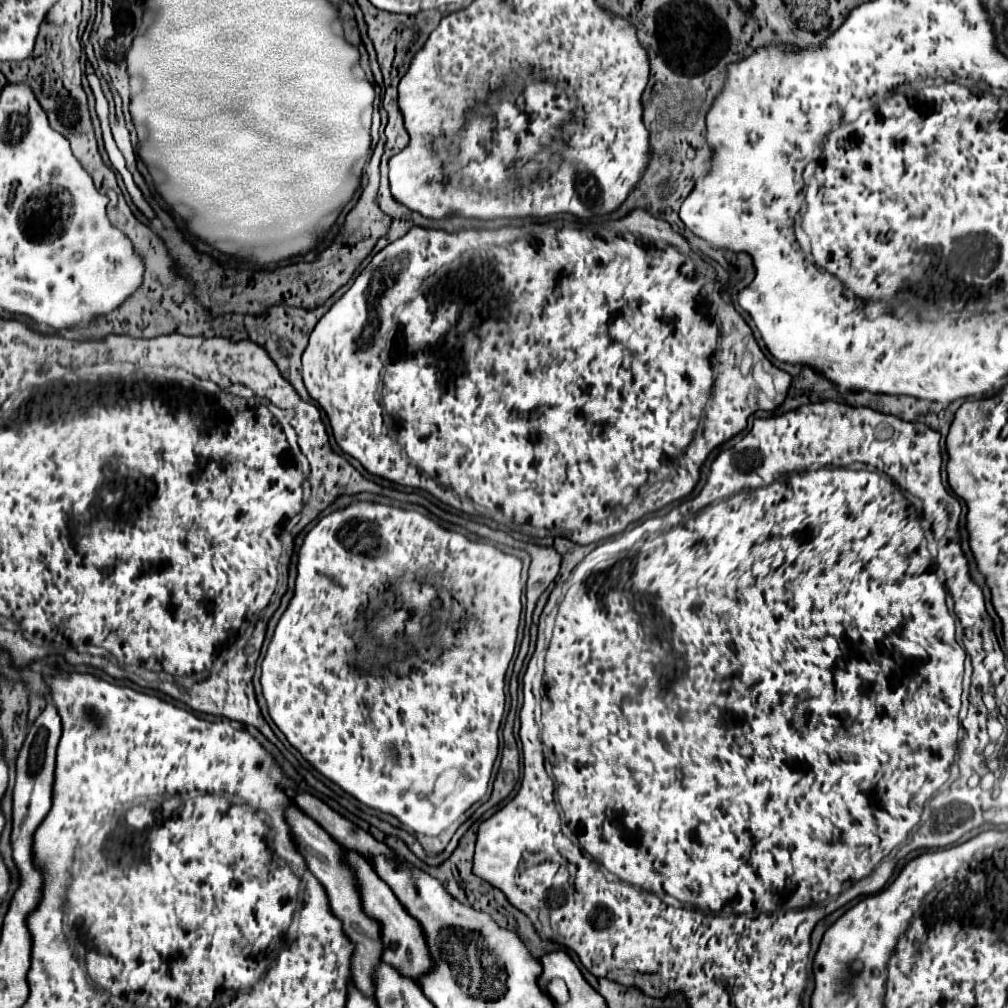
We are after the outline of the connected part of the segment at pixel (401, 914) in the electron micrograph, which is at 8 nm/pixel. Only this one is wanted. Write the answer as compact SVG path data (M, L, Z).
M347 852L347 860L355 870L357 884L361 888L365 914L369 914L373 920L381 924L381 934L385 938L383 962L389 962L389 966L397 966L397 970L401 970L405 978L413 978L413 982L419 982L421 974L429 974L433 966L433 958L429 958L429 948L425 946L425 934L421 930L421 924L415 918L411 918L411 914L405 914L405 908L397 902L397 896L393 894L393 890L389 890L389 886L381 882L377 872L369 862L365 862L365 858L361 858L359 854Z

